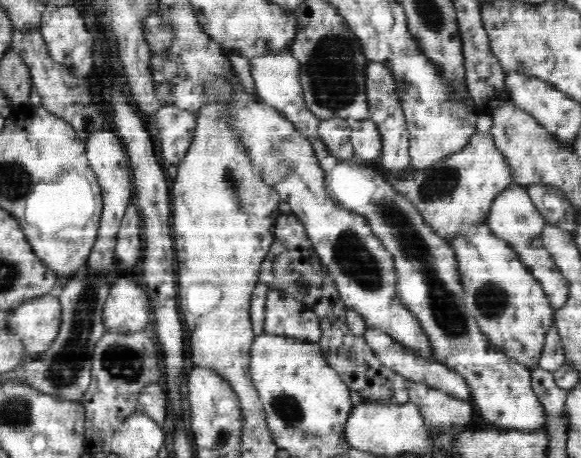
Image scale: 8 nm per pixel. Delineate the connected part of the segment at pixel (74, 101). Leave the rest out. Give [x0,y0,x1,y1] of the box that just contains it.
[16,22,102,140]

